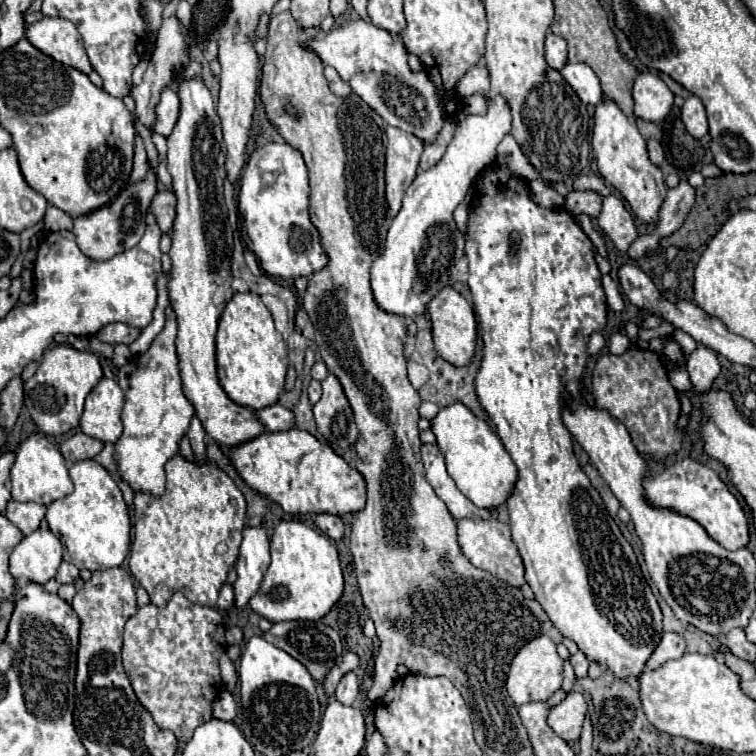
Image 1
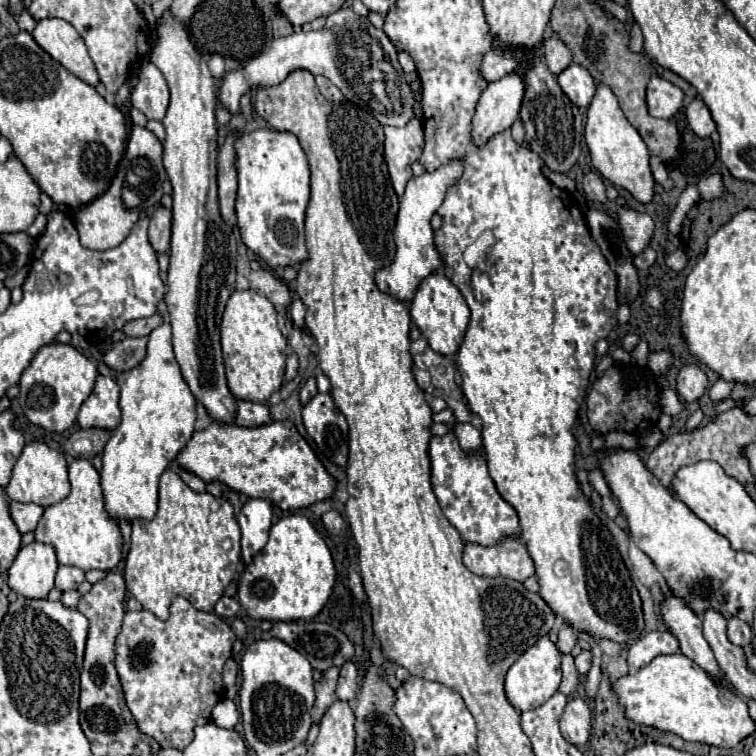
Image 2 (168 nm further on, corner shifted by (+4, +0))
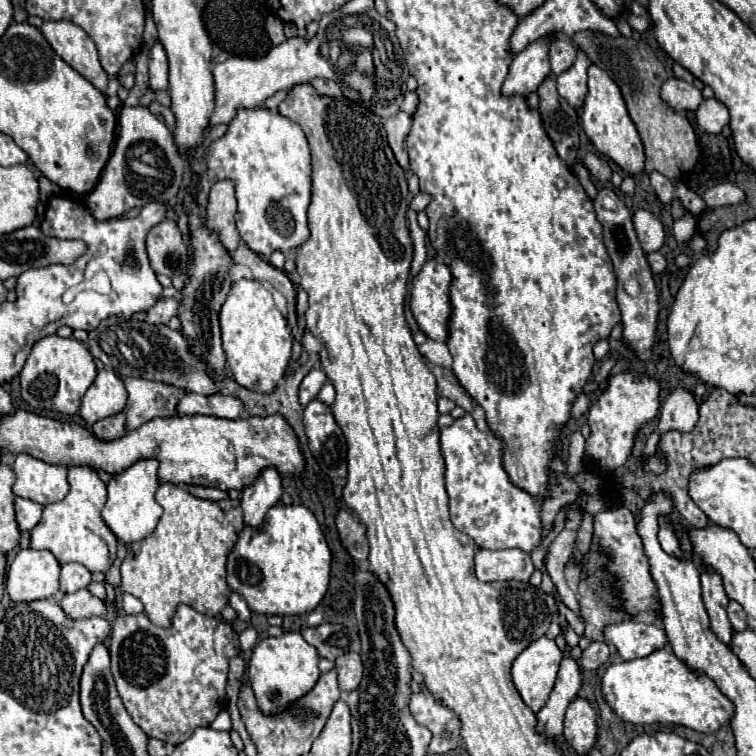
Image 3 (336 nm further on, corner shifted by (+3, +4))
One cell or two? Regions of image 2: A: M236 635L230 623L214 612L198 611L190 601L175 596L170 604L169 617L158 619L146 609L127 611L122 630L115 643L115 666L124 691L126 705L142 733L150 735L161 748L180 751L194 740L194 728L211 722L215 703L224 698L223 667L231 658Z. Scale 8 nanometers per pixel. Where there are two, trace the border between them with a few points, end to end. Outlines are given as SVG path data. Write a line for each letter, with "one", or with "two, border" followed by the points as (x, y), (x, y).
A: one

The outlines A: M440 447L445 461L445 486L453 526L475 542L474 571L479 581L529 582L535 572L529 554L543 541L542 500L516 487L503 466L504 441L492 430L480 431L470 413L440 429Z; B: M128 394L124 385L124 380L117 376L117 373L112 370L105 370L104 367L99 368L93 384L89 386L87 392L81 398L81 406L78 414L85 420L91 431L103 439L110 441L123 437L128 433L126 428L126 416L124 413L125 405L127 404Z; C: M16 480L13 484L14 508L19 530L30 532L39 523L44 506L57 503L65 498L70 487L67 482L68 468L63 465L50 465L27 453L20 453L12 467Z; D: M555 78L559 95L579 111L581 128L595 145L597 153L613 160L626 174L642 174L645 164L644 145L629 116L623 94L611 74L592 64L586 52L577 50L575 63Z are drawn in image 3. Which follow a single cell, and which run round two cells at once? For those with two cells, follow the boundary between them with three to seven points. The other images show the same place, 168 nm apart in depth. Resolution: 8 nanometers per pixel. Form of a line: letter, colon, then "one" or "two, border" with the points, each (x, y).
A: two, border (477, 549), (515, 547), (529, 553)
B: two, border (123, 412), (120, 411), (105, 416), (88, 426)
C: two, border (15, 496), (29, 498), (43, 506)
D: two, border (591, 63), (586, 69), (587, 92), (580, 111)

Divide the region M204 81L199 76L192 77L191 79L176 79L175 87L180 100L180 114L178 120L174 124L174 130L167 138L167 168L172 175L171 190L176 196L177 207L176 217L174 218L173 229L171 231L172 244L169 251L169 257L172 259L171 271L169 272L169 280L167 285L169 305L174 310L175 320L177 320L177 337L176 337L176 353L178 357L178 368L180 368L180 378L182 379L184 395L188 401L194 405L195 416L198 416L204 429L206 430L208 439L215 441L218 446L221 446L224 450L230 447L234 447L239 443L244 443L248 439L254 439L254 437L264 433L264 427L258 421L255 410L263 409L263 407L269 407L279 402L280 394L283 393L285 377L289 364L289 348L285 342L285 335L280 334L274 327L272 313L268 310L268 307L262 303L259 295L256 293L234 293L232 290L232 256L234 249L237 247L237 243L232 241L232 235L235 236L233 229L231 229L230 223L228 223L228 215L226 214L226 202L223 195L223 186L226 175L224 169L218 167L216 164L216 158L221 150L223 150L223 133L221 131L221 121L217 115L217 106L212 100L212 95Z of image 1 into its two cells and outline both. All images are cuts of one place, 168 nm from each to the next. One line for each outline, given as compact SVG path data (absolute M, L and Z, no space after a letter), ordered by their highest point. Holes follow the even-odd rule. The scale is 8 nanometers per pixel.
M199 76L191 79L176 79L175 87L180 100L180 114L174 124L174 130L167 138L167 168L172 175L171 190L176 196L177 207L171 231L172 244L169 257L172 259L171 271L167 285L169 305L174 310L177 320L176 353L178 368L182 379L184 395L194 405L195 416L198 416L208 439L215 441L224 450L244 443L248 439L264 433L264 427L258 421L255 410L234 403L220 384L216 362L216 334L220 316L226 307L232 290L232 256L237 243L232 241L235 236L228 215L223 195L226 175L224 169L218 167L216 158L223 150L223 133L221 121L217 115L217 106L204 81Z
M233 293L218 324L216 362L220 384L228 397L253 410L279 402L289 364L285 335L274 327L272 313L256 293Z

